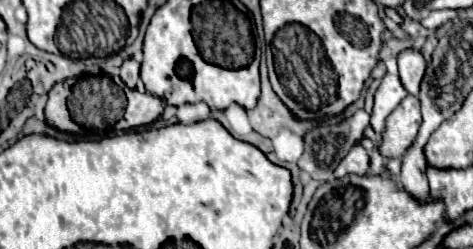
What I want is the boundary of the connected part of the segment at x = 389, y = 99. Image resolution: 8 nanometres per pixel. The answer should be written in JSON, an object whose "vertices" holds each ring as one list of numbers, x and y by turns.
{"vertices":[[386,73,382,77,382,83,378,85,376,93,374,93,374,109,372,109,372,121,370,125,374,127,376,133,380,133,380,129,384,129,384,119,388,117,388,113,392,113,392,109,396,109,396,105,406,97,408,93,404,93,404,87,400,85,400,79,392,73]]}

